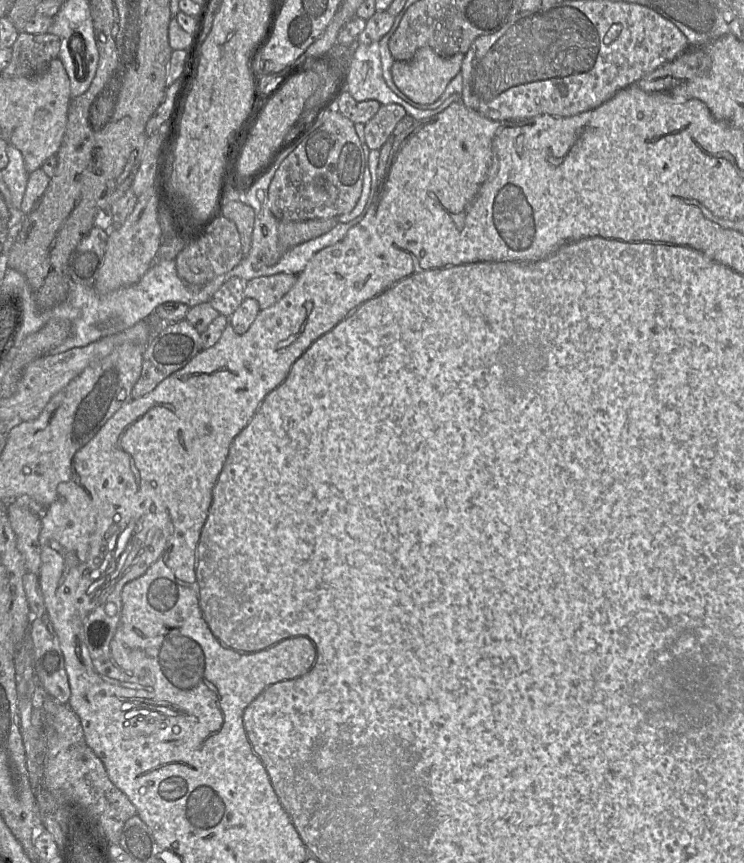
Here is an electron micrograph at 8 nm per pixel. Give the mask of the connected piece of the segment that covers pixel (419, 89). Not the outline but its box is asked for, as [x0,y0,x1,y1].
[391,47,465,104]

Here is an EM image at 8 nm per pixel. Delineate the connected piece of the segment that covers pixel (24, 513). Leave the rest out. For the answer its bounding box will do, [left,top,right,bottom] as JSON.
[8,502,42,575]

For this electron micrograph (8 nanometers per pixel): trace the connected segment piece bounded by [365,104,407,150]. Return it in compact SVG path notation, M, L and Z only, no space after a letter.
M398 104L381 105L378 112L365 124L365 139L368 147L372 150L380 150L406 114L406 110Z

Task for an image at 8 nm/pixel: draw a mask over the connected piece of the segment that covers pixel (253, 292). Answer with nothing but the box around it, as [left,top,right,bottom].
[244,273,298,309]

